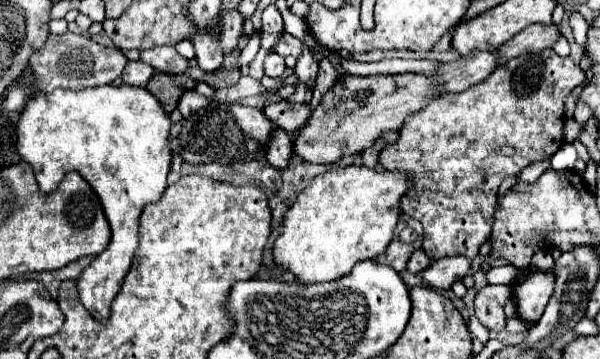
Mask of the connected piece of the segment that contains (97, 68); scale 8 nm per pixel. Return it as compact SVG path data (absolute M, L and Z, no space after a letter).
M51 35L47 43L35 51L29 59L29 69L35 75L35 85L41 93L49 93L55 87L65 89L83 89L83 87L99 87L109 85L117 79L127 63L127 57L119 49L109 49L95 43L91 37L85 35Z

